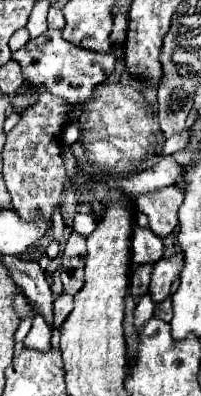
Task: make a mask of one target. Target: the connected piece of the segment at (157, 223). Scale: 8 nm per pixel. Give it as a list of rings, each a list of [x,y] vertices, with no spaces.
[[[164,187],[150,193],[142,193],[136,199],[136,209],[150,219],[150,231],[160,239],[168,237],[178,225],[178,209],[184,201],[184,193],[178,187]]]

